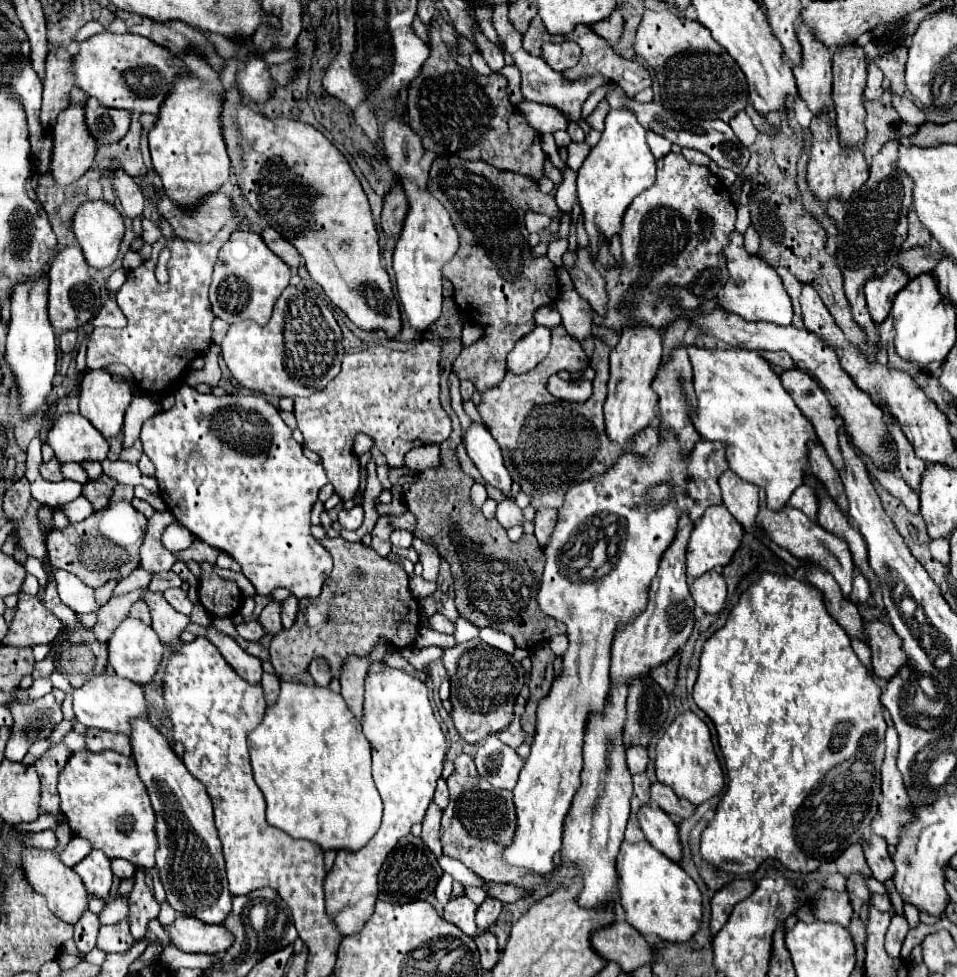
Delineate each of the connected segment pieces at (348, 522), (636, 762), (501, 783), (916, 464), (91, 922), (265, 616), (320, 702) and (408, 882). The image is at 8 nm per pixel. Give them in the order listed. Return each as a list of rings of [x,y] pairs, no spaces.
[[[354,506],[354,508],[344,508],[338,514],[338,524],[346,530],[358,530],[362,526],[362,518],[364,518],[364,510],[362,506]]]
[[[632,746],[632,748],[628,748],[628,752],[626,752],[626,762],[628,762],[630,774],[640,774],[640,772],[644,772],[646,766],[648,766],[648,762],[650,762],[648,750],[642,748],[642,746]]]
[[[488,736],[474,760],[480,776],[488,778],[488,782],[504,790],[514,790],[518,774],[524,768],[524,760],[516,754],[516,750],[504,746],[498,736]]]
[[[890,424],[890,434],[894,436],[894,442],[896,442],[898,474],[906,480],[906,484],[908,484],[914,492],[918,492],[918,490],[920,490],[922,474],[924,474],[924,470],[926,470],[926,464],[924,464],[924,460],[916,458],[912,444],[908,442],[908,438],[904,436],[904,432],[902,432],[896,424]]]
[[[86,910],[74,926],[74,940],[76,940],[76,946],[78,946],[80,952],[86,954],[94,948],[96,938],[98,938],[98,930],[100,930],[98,914]]]
[[[280,602],[268,604],[268,606],[262,610],[258,622],[260,622],[262,628],[266,630],[266,634],[276,634],[276,632],[282,628],[282,622],[280,622]]]
[[[282,682],[282,692],[280,698],[274,706],[266,708],[264,720],[262,724],[250,732],[248,736],[250,742],[250,758],[252,758],[252,768],[254,768],[254,780],[258,784],[258,788],[262,790],[264,798],[266,798],[266,820],[270,826],[280,828],[284,832],[288,832],[292,838],[304,838],[310,840],[318,846],[322,846],[322,850],[360,850],[370,838],[372,834],[376,834],[378,826],[380,826],[380,818],[382,818],[382,800],[378,796],[378,790],[374,786],[372,780],[372,758],[370,758],[370,742],[366,740],[360,722],[356,720],[356,716],[348,710],[344,698],[336,692],[332,692],[330,688],[320,688],[320,686],[308,686],[308,684],[294,684],[294,682]]]
[[[408,834],[408,836],[398,840],[396,848],[388,854],[386,862],[382,864],[382,870],[378,874],[380,900],[396,902],[396,904],[424,900],[434,892],[434,886],[440,880],[440,876],[442,876],[442,868],[438,866],[436,856],[428,850],[428,846],[422,842],[422,838]]]

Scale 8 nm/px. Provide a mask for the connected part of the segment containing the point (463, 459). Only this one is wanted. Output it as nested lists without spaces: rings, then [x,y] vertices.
[[[460,443],[456,448],[456,456],[458,456],[458,460],[460,462],[460,466],[462,470],[470,475],[476,482],[481,484],[485,484],[483,477],[481,476],[480,472],[471,461],[469,456],[466,453],[465,446],[463,443]]]

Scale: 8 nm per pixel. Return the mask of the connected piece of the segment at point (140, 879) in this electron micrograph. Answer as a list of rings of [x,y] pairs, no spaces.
[[[138,868],[134,874],[134,888],[128,894],[128,920],[130,932],[136,940],[146,936],[146,924],[158,916],[160,904],[154,900],[152,890],[144,882],[144,868]]]

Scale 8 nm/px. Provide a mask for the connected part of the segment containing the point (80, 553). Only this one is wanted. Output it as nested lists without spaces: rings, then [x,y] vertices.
[[[116,484],[110,504],[78,524],[52,530],[46,538],[48,558],[56,568],[78,576],[86,586],[98,588],[108,580],[124,580],[140,566],[140,546],[146,532],[146,516],[132,506],[134,486]]]

